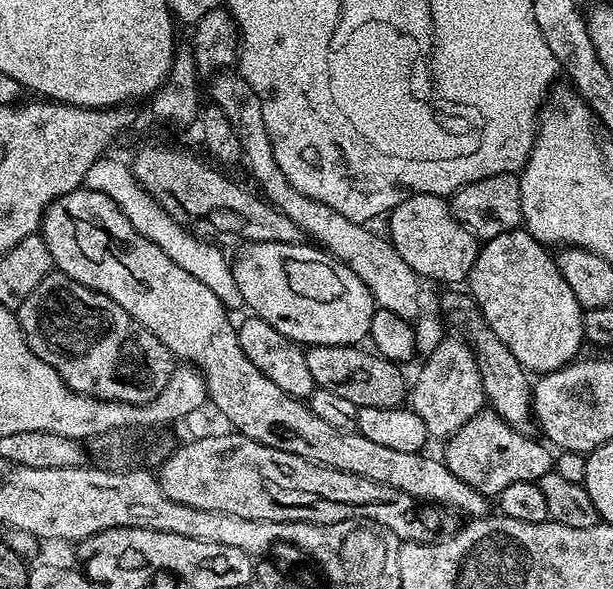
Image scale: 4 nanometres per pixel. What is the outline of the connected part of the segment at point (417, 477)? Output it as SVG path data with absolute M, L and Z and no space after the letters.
M84 188L75 192L67 192L67 196L59 196L45 210L41 218L39 233L51 252L54 267L60 273L66 274L71 280L115 300L123 312L127 312L147 332L159 336L159 340L170 352L174 359L184 360L201 371L205 377L205 393L208 401L230 422L236 433L247 436L259 444L267 444L271 448L279 448L279 452L291 452L308 462L314 462L327 468L335 468L339 472L351 472L355 476L363 476L367 480L375 480L379 484L387 484L391 488L399 488L407 492L407 496L416 498L422 504L436 504L447 506L454 512L460 512L470 519L482 517L486 513L486 495L480 494L471 484L463 484L459 476L455 476L445 467L440 457L432 458L429 452L416 454L415 452L398 452L386 448L384 444L374 444L367 440L367 436L357 433L356 430L340 430L331 424L326 424L322 418L315 416L311 408L302 399L292 398L283 388L271 384L251 360L243 352L237 339L237 326L235 322L225 315L226 303L207 284L195 280L191 272L186 272L159 248L147 236L135 232L131 228L131 220L123 216L119 204L111 200L111 196L103 196L103 192L86 190Z

